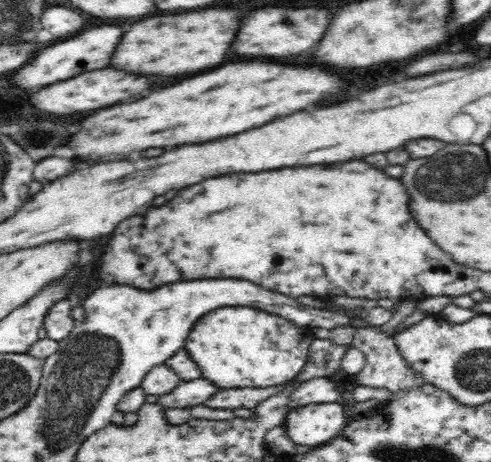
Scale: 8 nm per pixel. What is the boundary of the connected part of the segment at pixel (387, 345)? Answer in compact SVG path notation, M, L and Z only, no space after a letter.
M356 326L350 346L361 350L365 354L364 368L358 374L353 375L358 386L385 388L393 394L398 394L400 390L418 388L418 386L425 383L424 379L420 375L415 375L414 371L408 367L408 363L404 362L404 358L398 353L398 349L394 344L393 337L376 331L375 327Z

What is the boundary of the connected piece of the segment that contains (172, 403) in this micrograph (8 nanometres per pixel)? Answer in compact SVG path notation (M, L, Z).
M206 378L194 379L180 383L171 393L158 397L157 403L164 409L184 408L190 409L205 402L222 390L219 386L214 386Z

